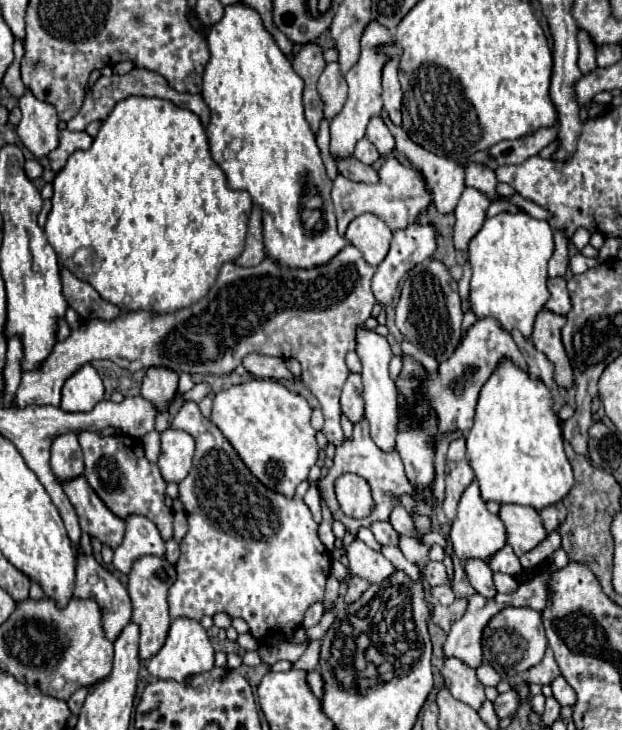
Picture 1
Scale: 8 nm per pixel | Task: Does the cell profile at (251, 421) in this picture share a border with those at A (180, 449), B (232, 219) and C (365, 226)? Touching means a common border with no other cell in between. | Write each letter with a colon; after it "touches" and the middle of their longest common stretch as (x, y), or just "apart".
A: apart
B: apart
C: apart

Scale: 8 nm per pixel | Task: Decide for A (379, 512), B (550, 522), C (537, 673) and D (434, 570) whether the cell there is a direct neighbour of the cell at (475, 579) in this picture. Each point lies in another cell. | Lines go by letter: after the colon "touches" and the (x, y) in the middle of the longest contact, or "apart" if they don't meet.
A: apart
B: apart
C: apart
D: apart

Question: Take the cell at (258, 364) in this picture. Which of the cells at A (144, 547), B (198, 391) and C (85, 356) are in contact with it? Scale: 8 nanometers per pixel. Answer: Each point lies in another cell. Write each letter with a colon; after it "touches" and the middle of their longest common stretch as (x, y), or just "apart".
A: apart
B: apart
C: touches (263, 355)

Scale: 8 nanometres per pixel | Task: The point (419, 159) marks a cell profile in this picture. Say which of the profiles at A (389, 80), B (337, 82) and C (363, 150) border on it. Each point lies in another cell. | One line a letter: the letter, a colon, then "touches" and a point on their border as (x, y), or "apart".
A: touches (392, 121)
B: apart
C: apart

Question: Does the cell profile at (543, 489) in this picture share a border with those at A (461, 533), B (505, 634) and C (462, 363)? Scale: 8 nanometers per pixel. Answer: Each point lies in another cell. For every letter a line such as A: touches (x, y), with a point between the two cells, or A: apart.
A: touches (479, 492)
B: apart
C: touches (487, 380)

